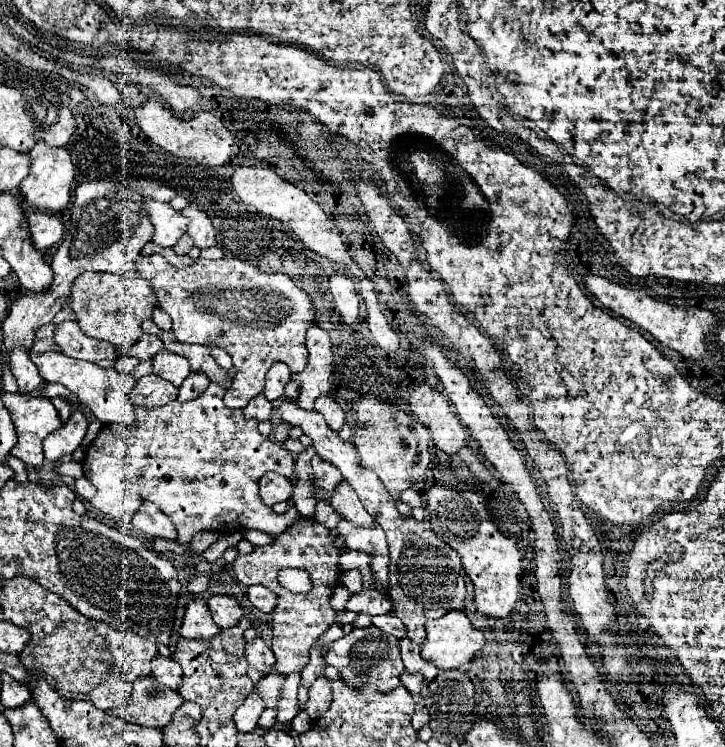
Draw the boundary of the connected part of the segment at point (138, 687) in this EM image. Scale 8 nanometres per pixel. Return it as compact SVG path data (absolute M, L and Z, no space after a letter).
M142 676L142 678L136 678L134 690L128 702L114 708L112 712L122 720L128 720L140 726L164 728L170 722L174 710L182 702L184 700L180 698L180 694L164 686L156 676Z

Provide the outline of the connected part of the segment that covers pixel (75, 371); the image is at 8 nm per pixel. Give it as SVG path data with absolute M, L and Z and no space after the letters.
M30 350L30 358L38 366L40 376L46 382L64 384L70 392L74 392L78 396L78 400L82 404L86 404L92 410L92 414L100 422L104 422L104 424L110 424L110 422L132 424L132 422L136 422L134 406L128 402L128 390L132 388L132 384L136 384L132 374L122 374L116 368L100 368L98 364L86 362L86 360L76 360L76 358L70 358L62 352L38 354L38 352Z

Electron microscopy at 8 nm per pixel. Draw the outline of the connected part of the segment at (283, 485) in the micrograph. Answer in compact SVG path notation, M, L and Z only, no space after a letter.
M266 472L260 480L258 480L258 490L260 490L260 498L264 504L272 506L276 502L284 502L292 496L292 484L286 476L280 476L276 472Z

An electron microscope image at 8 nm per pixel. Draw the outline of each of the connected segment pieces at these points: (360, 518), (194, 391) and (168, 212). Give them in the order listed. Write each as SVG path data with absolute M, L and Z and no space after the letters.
M342 482L334 492L332 492L332 498L330 498L330 504L332 508L348 522L352 524L358 524L358 526L376 526L376 520L366 512L366 508L362 506L360 498L354 494L354 490Z
M190 372L190 376L180 384L178 388L178 402L188 402L192 398L196 398L200 392L206 390L206 386L210 384L208 376L202 372Z
M148 200L146 206L148 206L150 224L154 226L152 242L158 246L164 246L164 248L174 246L180 240L180 236L186 232L188 220L178 210L170 208L168 204L162 204L162 202Z

